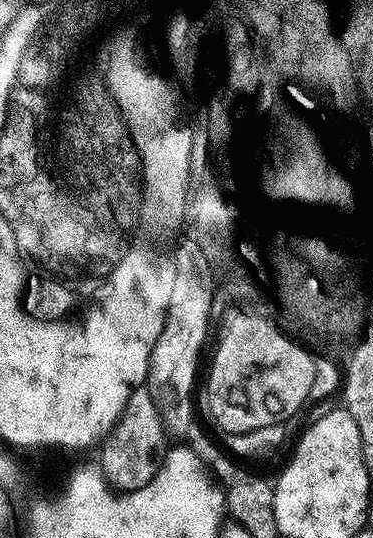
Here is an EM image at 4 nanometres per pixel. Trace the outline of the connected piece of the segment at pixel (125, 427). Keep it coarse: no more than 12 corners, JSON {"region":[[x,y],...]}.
{"region":[[149,389],[133,390],[100,447],[114,491],[151,484],[167,427]]}

